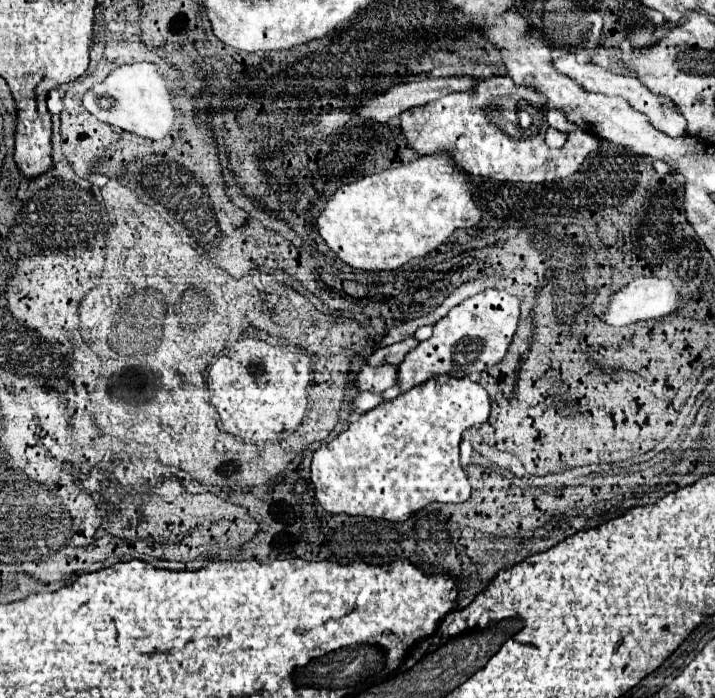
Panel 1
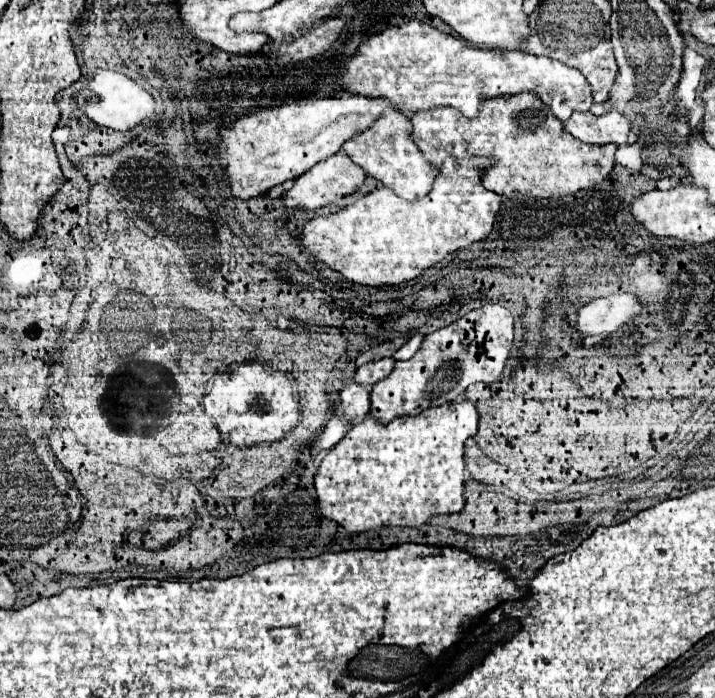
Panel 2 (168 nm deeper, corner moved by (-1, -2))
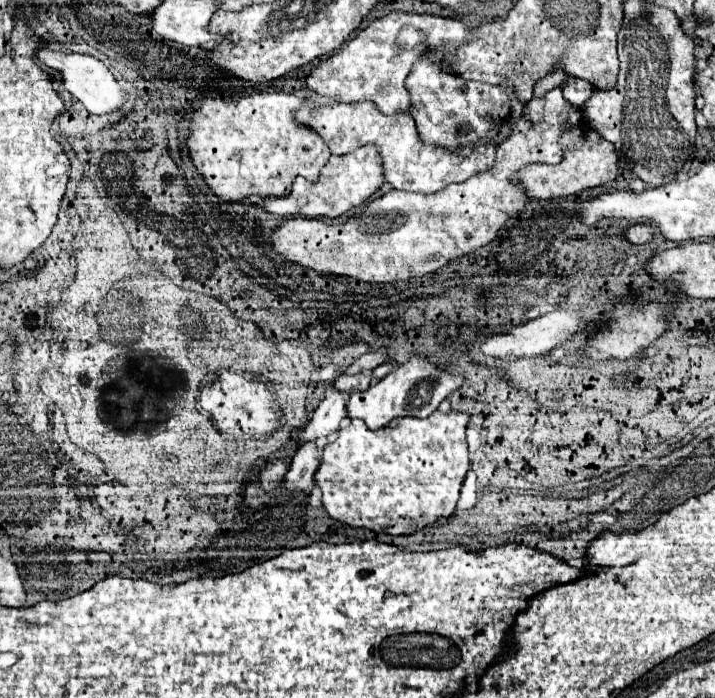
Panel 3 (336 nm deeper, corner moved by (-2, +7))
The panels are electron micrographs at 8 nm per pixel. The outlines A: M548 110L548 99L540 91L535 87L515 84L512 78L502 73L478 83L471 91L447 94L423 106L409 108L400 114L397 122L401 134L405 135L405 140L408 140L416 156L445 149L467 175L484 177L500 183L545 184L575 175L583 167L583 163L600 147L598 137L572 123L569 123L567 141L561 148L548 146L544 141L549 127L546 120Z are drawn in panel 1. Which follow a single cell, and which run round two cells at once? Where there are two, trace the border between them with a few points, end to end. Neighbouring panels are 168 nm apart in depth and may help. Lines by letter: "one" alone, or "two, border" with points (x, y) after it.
A: one

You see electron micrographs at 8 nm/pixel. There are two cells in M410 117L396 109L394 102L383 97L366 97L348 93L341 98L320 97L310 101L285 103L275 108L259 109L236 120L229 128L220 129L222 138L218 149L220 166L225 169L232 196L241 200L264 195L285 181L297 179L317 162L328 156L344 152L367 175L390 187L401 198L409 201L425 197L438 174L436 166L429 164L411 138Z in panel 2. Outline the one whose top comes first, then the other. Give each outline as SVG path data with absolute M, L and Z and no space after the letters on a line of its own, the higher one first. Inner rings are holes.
M348 93L341 98L320 97L285 103L239 118L231 127L220 129L222 143L218 160L225 169L231 195L247 200L264 195L290 178L297 179L317 162L341 152L347 140L371 127L390 109L396 109L396 105L389 99Z
M398 109L385 110L371 127L347 140L342 146L342 152L348 154L367 175L390 187L401 198L409 201L418 200L429 193L438 169L425 160L421 150L413 142L411 133L410 117Z

